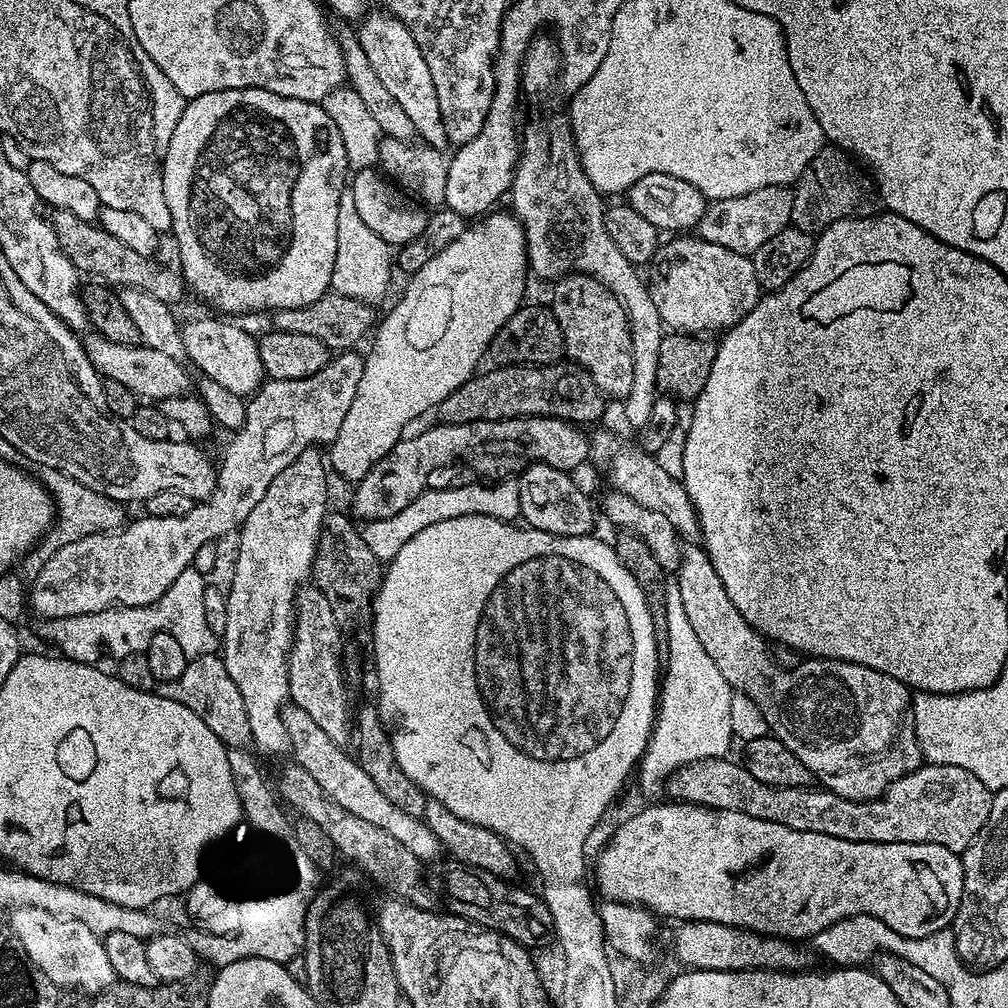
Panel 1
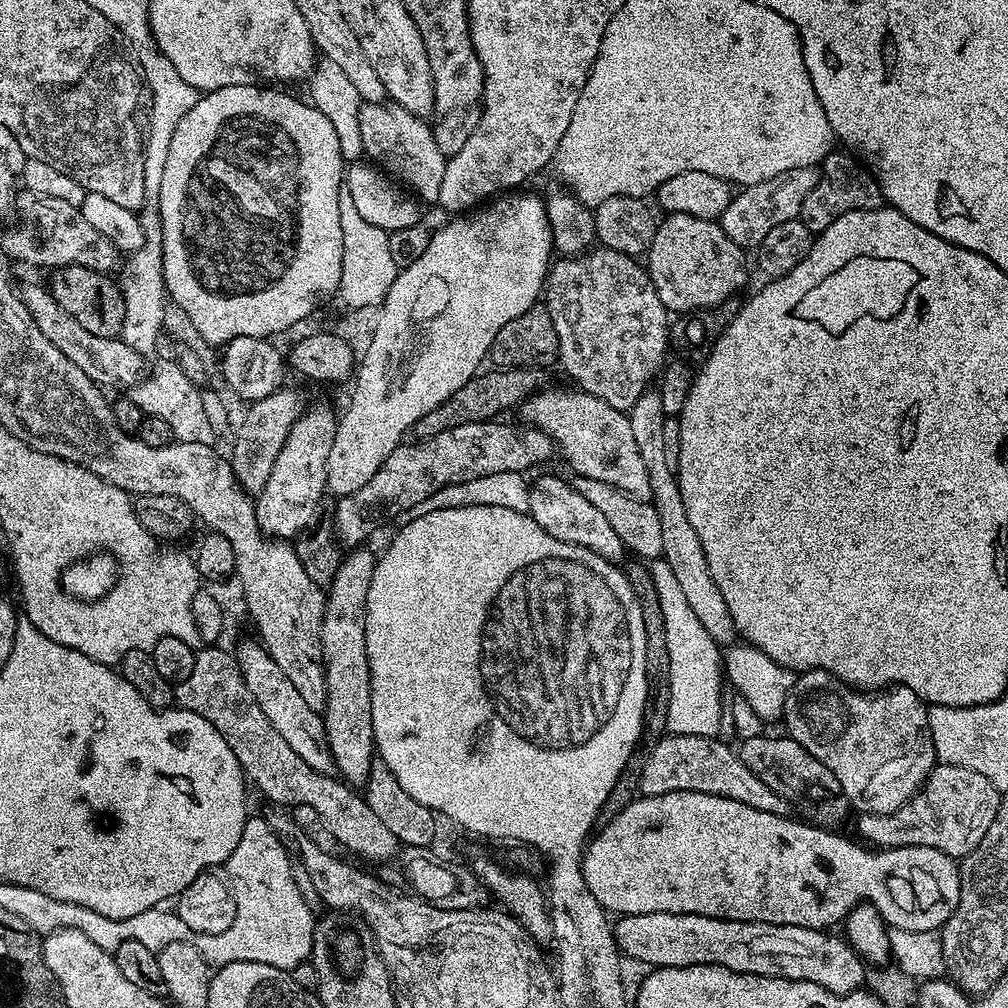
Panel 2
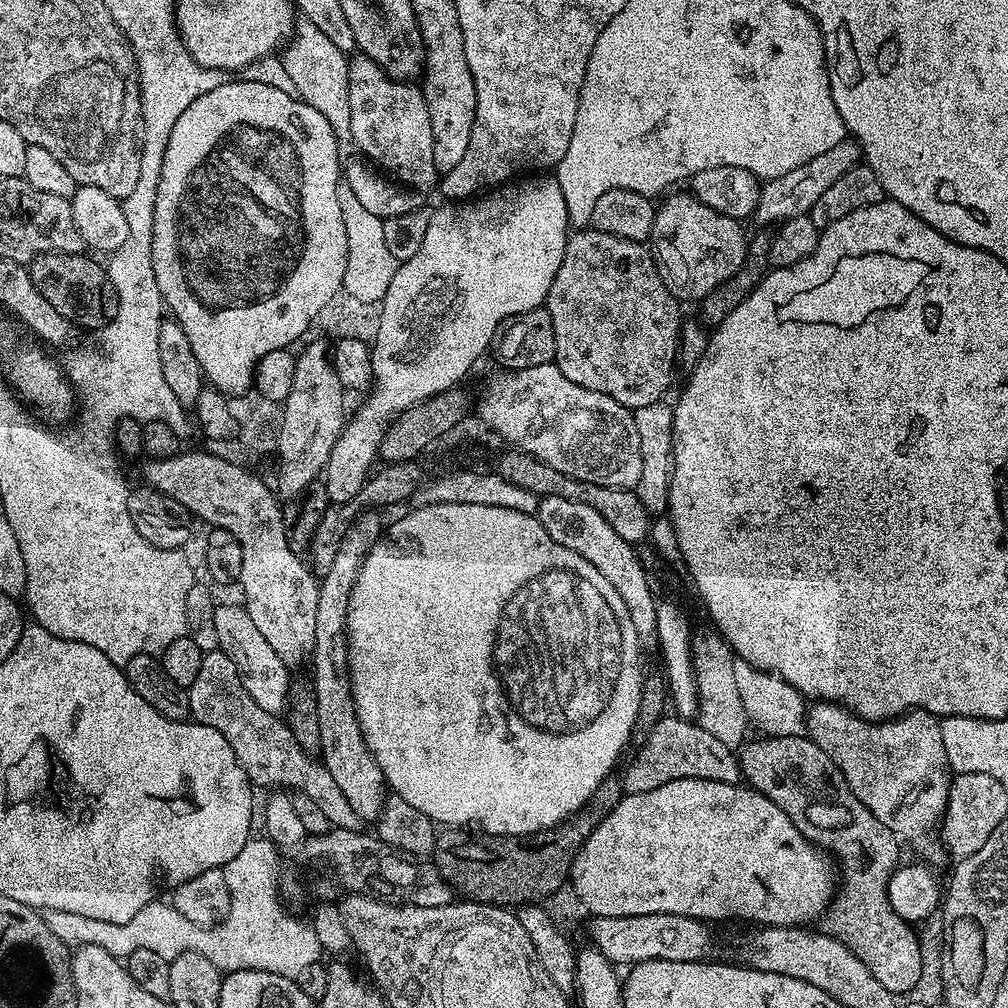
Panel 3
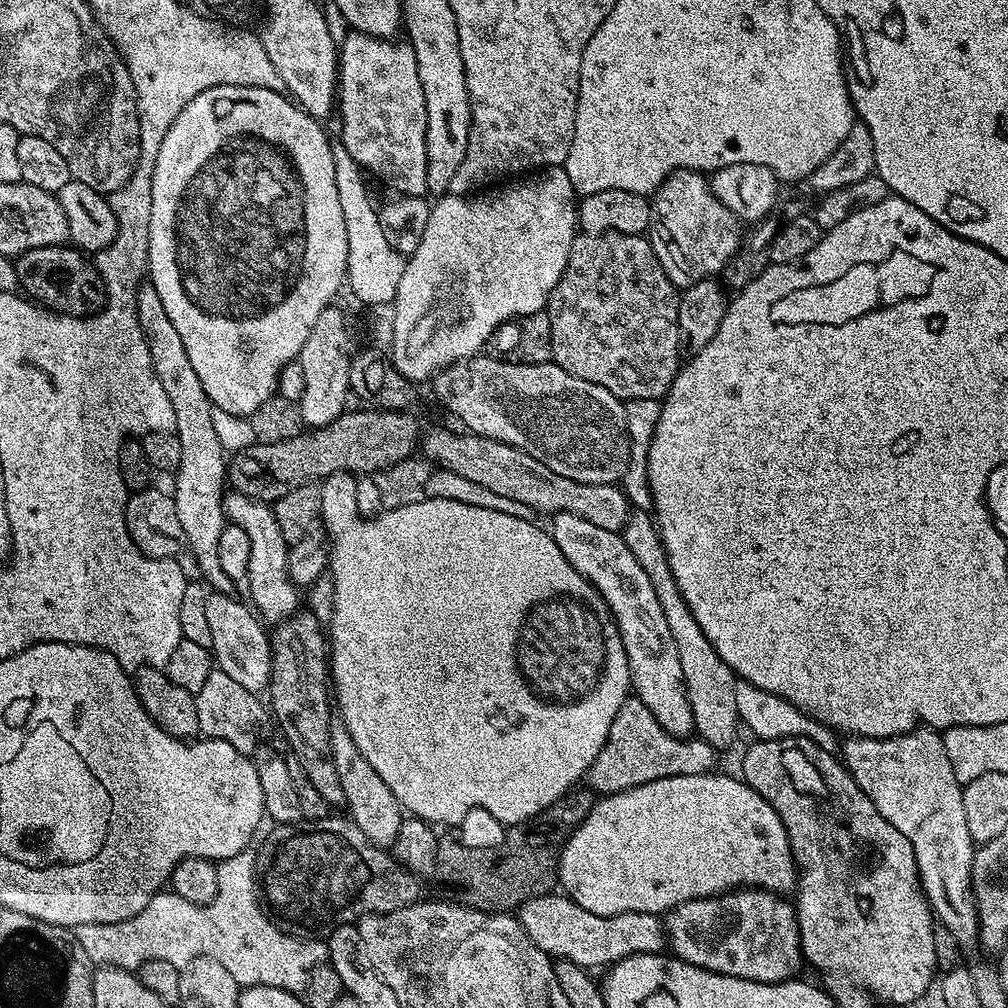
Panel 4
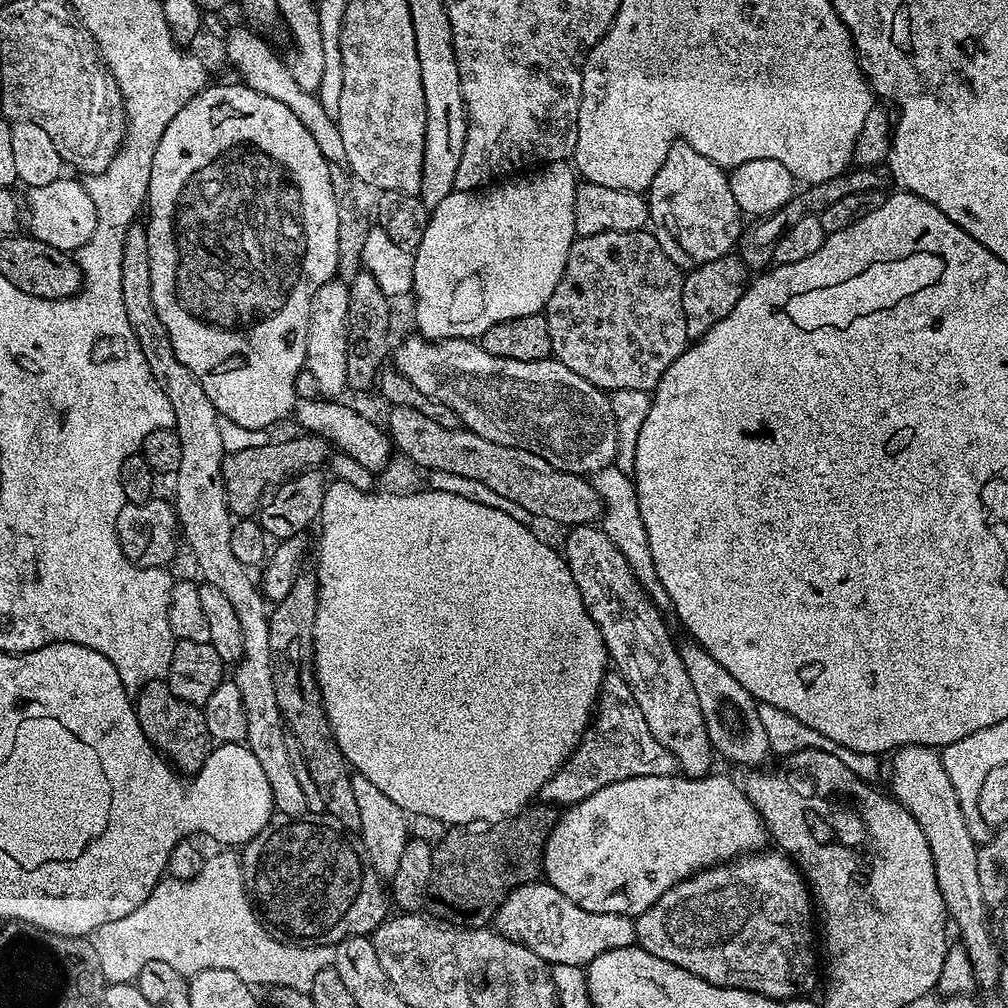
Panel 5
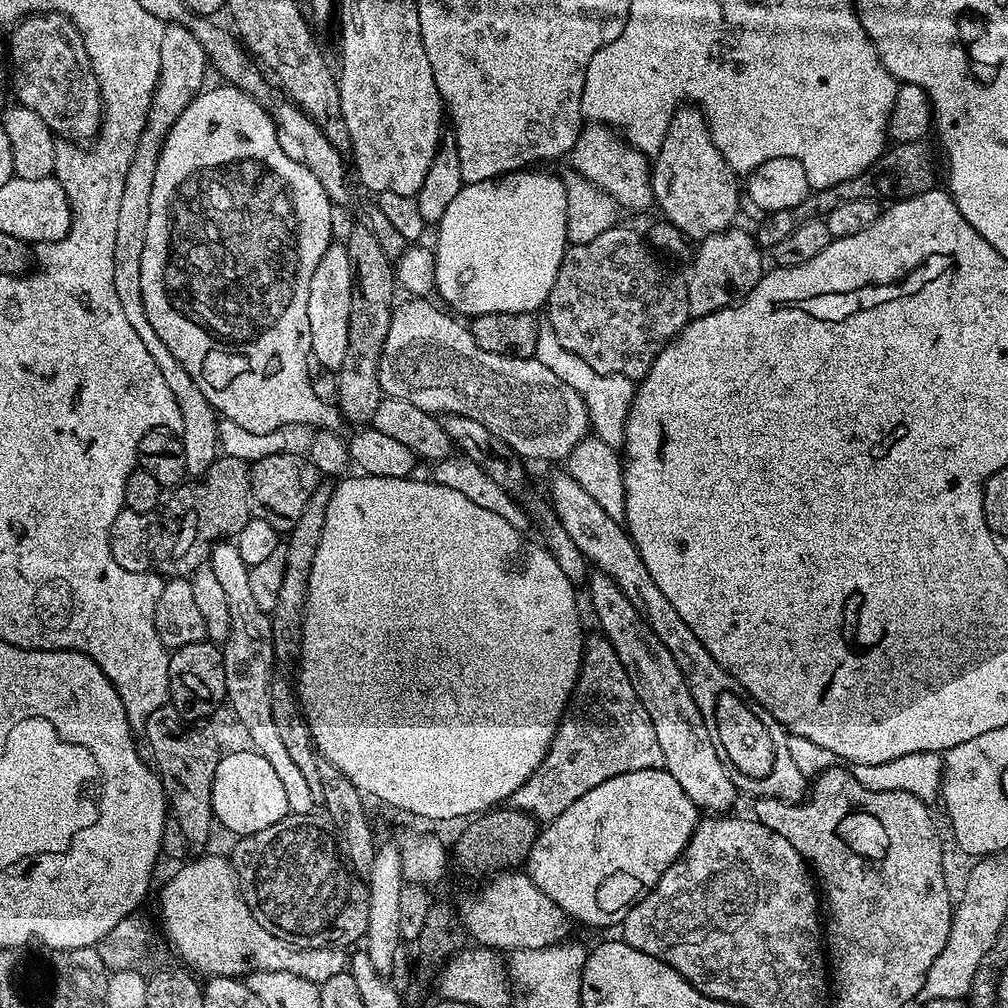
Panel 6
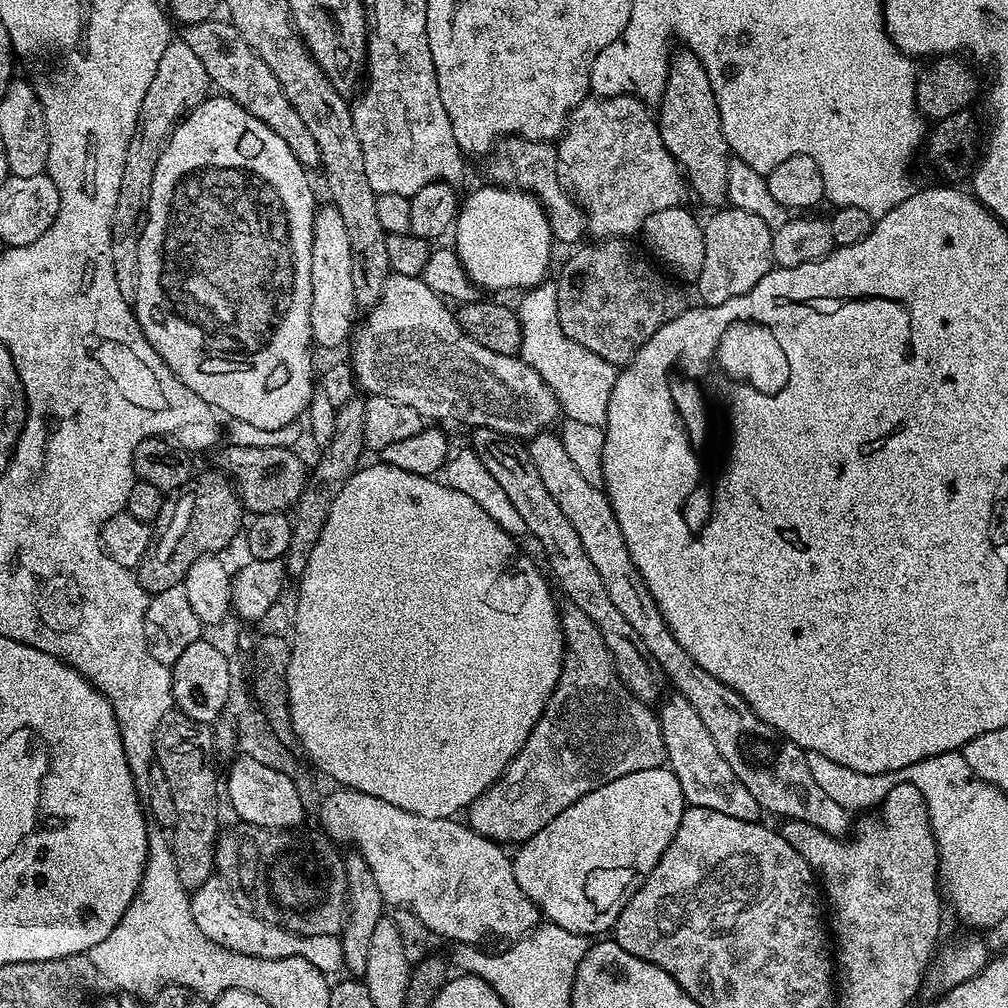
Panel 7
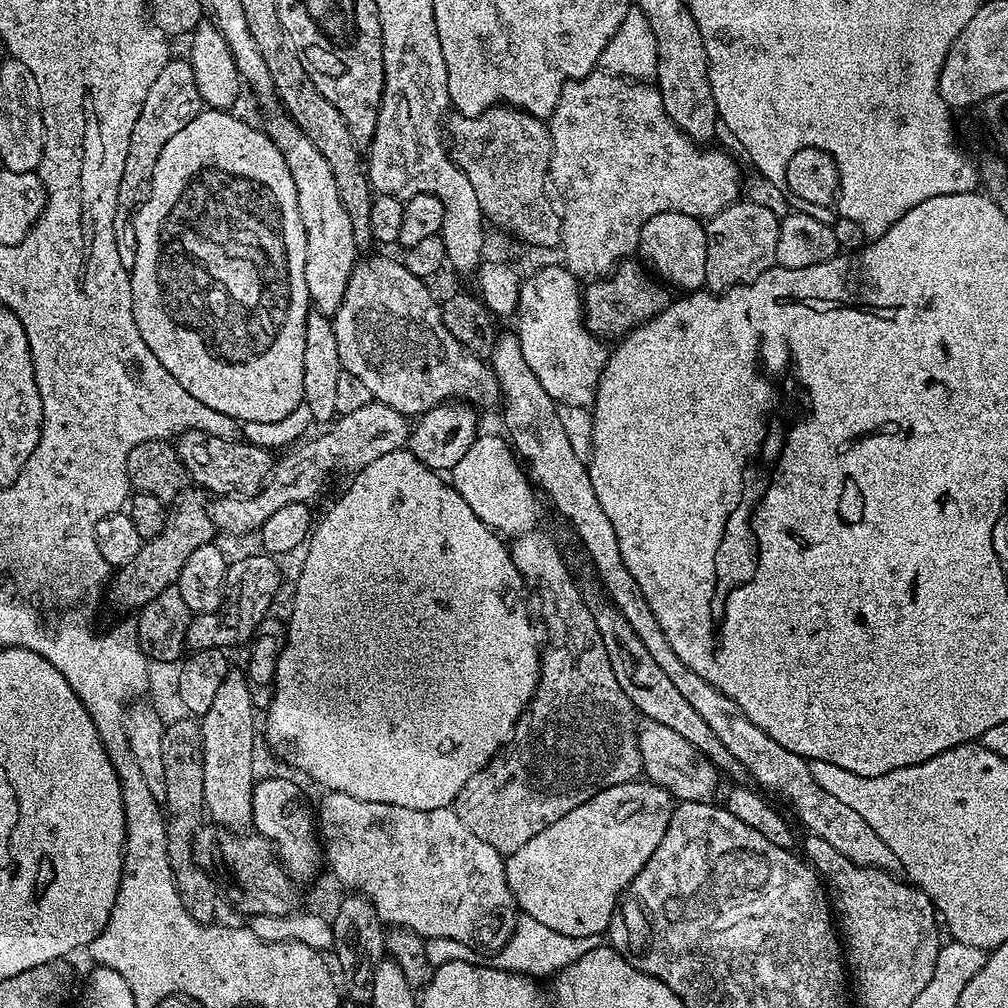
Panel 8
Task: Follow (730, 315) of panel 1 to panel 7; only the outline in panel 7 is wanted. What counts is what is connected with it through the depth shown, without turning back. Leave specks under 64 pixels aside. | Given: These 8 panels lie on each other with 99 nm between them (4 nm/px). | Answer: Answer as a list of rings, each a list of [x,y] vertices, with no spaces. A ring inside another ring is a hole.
[[[679,50],[680,52],[673,51],[668,61],[668,73],[666,74],[666,86],[664,92],[658,98],[658,105],[660,104],[660,112],[658,108],[658,123],[660,126],[660,133],[662,134],[662,140],[668,150],[670,150],[672,157],[676,159],[676,164],[680,168],[681,172],[686,177],[686,182],[690,187],[691,193],[700,198],[704,204],[716,204],[712,206],[720,206],[727,201],[727,166],[730,159],[730,153],[728,151],[728,143],[726,138],[722,134],[722,118],[720,117],[720,111],[718,110],[718,102],[716,101],[716,95],[714,90],[710,86],[710,78],[706,74],[706,70],[702,66],[702,62],[695,56],[693,52],[687,50]]]

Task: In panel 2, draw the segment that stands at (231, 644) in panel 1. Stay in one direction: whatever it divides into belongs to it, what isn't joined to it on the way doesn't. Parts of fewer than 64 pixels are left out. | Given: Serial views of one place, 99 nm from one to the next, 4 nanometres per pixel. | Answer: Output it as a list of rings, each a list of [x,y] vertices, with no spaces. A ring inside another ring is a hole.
[[[324,404],[305,407],[303,414],[294,422],[282,450],[278,450],[278,458],[274,467],[270,469],[270,478],[266,478],[266,486],[255,497],[256,517],[258,526],[264,531],[265,536],[279,538],[285,542],[299,537],[304,528],[316,516],[316,503],[326,496],[328,479],[326,478],[326,458],[330,458],[330,446],[334,446],[336,433],[337,413],[331,412]]]

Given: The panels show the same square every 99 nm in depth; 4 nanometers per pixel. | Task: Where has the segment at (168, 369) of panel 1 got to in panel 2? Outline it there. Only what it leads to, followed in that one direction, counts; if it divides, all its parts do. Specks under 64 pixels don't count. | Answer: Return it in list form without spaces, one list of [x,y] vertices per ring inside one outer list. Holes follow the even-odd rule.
[[[43,283],[28,284],[25,288],[21,287],[19,293],[34,322],[38,322],[38,330],[42,330],[42,334],[46,334],[46,338],[50,338],[50,342],[54,342],[54,346],[58,346],[58,350],[62,350],[62,354],[66,354],[66,358],[70,358],[70,362],[74,362],[74,366],[78,366],[78,370],[86,374],[86,378],[90,378],[105,389],[125,388],[125,390],[135,388],[144,379],[146,357],[138,354],[138,350],[134,350],[122,338],[90,334],[81,323],[76,322],[62,310]]]

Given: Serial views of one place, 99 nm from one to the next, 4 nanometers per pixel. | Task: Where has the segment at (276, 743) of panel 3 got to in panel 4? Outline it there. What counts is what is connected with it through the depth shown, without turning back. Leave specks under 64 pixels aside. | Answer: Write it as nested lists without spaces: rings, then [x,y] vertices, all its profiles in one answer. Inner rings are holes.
[[[214,670],[210,678],[206,678],[202,690],[198,690],[194,695],[198,706],[198,726],[201,737],[209,740],[225,740],[230,742],[230,746],[234,746],[234,750],[245,754],[257,751],[256,732],[262,731],[264,723],[267,720],[269,723],[270,720],[269,709],[265,701],[264,704],[260,701],[261,697],[257,693],[246,690],[246,686],[238,686],[234,678]]]

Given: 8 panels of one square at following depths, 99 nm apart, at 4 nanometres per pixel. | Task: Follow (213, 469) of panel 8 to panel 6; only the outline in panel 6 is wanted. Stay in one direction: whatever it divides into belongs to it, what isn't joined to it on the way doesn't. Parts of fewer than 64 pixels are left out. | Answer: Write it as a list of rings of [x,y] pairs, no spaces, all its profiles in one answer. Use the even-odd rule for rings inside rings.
[[[292,450],[270,454],[255,461],[250,468],[250,490],[252,503],[258,509],[258,516],[265,519],[280,534],[287,534],[298,522],[306,502],[322,482],[322,474],[307,455],[295,456]]]

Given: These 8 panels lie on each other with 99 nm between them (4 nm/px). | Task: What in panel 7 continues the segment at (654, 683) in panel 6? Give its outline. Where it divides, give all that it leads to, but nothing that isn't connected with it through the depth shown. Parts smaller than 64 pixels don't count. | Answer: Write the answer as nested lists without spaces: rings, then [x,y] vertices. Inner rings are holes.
[[[679,694],[672,697],[658,708],[660,733],[664,739],[664,755],[667,767],[678,778],[682,786],[685,805],[706,810],[718,810],[718,814],[730,814],[730,818],[742,818],[742,822],[759,821],[762,816],[760,803],[738,782],[738,774],[730,770],[726,758],[718,754],[718,746],[714,746],[714,738],[710,738],[710,730],[706,730],[702,718],[698,718],[698,710],[686,702]]]

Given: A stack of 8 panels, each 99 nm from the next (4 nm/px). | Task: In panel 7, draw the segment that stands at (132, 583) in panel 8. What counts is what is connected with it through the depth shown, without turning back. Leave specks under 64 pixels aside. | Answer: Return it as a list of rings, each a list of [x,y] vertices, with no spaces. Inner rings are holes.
[[[223,471],[204,472],[191,481],[187,490],[175,497],[176,505],[171,505],[172,521],[164,528],[164,533],[155,537],[154,543],[142,558],[140,567],[135,569],[138,581],[149,594],[170,590],[170,586],[183,584],[186,570],[203,556],[223,553],[223,548],[241,531],[240,512],[242,505],[233,481]]]

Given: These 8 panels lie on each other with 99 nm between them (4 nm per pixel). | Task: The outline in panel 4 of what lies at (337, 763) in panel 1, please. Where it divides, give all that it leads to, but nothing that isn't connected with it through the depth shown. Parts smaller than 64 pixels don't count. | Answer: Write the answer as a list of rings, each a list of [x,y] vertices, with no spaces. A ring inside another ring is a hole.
[[[209,591],[206,598],[206,619],[210,625],[210,649],[215,667],[234,678],[238,686],[260,694],[269,687],[272,678],[272,642],[261,617],[247,603],[235,600],[227,592]]]

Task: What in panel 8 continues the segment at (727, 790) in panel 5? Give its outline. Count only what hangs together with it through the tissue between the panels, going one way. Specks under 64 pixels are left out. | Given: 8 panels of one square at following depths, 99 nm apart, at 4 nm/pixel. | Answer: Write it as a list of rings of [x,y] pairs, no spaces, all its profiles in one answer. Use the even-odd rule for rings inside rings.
[[[640,778],[594,794],[594,798],[570,810],[570,814],[558,818],[554,826],[542,830],[542,834],[534,834],[526,846],[518,846],[518,850],[507,853],[504,869],[515,907],[523,915],[550,926],[550,930],[558,930],[558,934],[586,938],[607,933],[629,882],[646,862],[650,862],[650,854],[658,850],[673,807],[674,798],[667,789]]]

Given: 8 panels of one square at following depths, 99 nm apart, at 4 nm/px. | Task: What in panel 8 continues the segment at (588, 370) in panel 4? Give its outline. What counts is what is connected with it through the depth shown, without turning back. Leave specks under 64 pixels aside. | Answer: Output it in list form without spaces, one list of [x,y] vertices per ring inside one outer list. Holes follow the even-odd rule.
[[[629,258],[616,265],[613,272],[593,279],[592,284],[583,289],[584,322],[588,330],[601,338],[619,338],[633,332],[640,324],[654,318],[670,303],[669,289],[647,267],[635,264]]]

